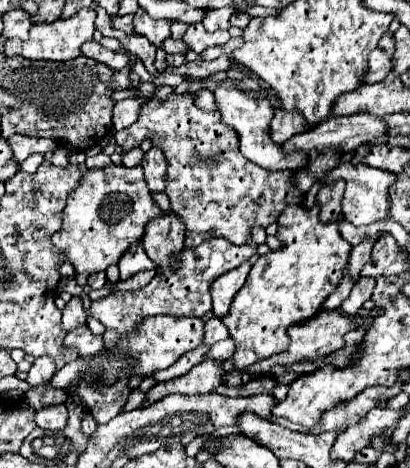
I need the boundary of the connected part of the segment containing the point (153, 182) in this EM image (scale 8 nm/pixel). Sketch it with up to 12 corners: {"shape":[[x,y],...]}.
{"shape":[[158,147],[146,151],[142,169],[152,191],[164,191],[166,159]]}

